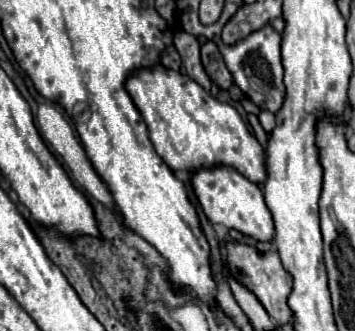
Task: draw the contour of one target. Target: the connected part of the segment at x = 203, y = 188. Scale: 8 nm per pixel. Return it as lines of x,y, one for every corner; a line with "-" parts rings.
216,165
196,169
192,173
192,189
210,223
226,225
228,229
236,229
258,241
270,241
274,237
272,215
264,203
262,189
256,183
248,181
244,175
240,175
234,167

